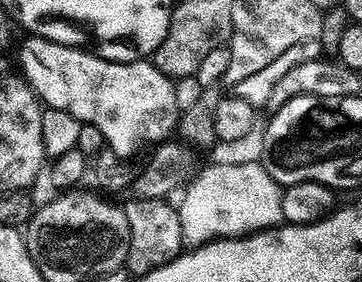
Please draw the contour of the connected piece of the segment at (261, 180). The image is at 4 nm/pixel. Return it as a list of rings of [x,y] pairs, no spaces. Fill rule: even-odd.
[[[245,160],[242,164],[209,164],[204,168],[205,165],[184,185],[185,197],[176,205],[186,249],[210,244],[212,240],[226,240],[229,236],[247,236],[282,223],[283,188],[267,174],[264,164]]]

